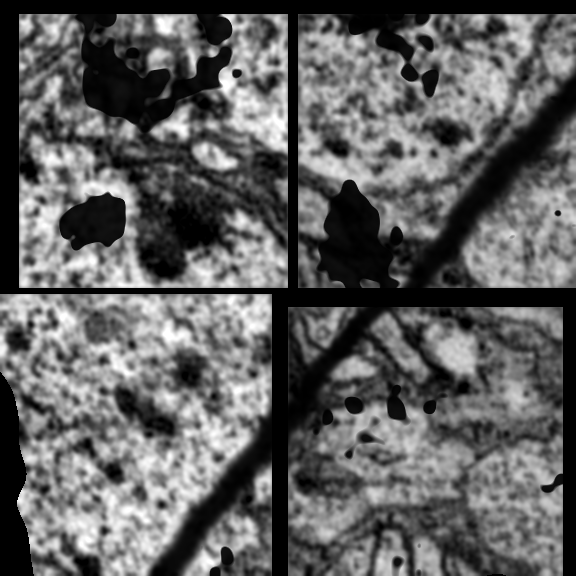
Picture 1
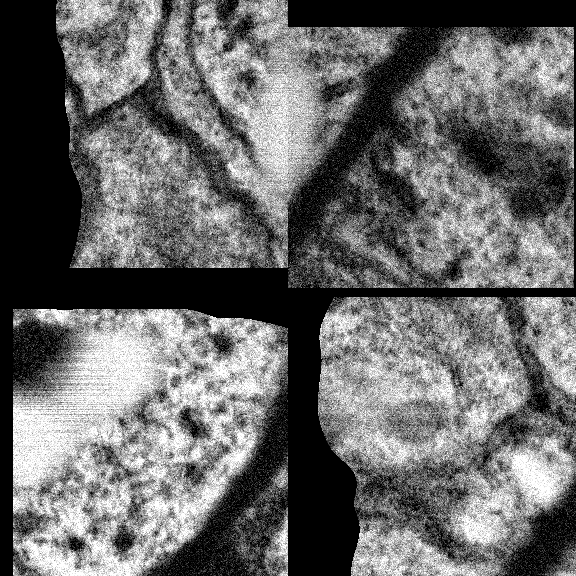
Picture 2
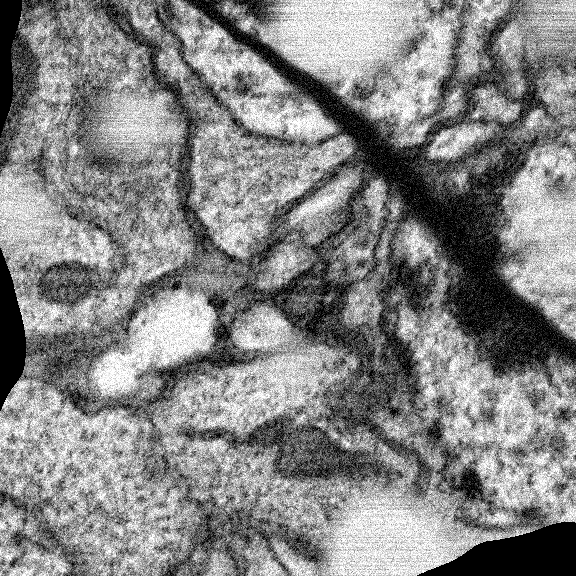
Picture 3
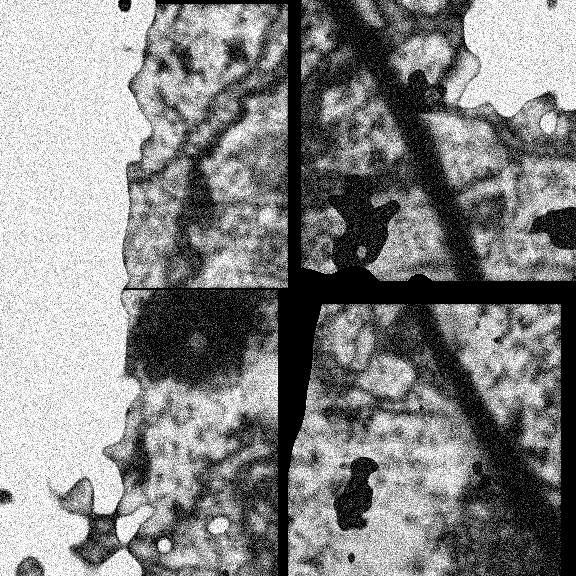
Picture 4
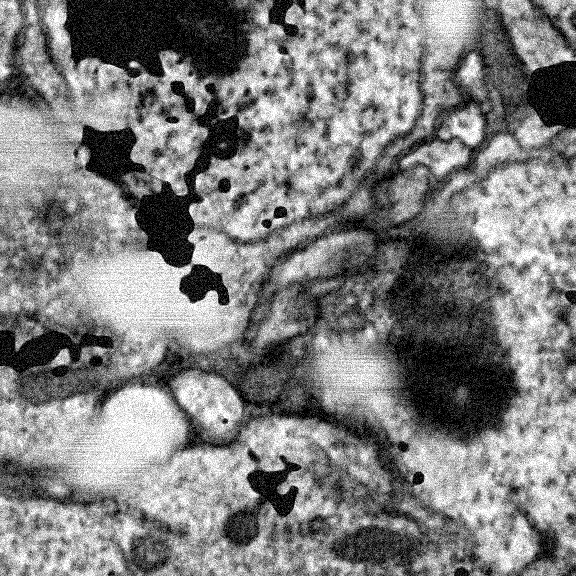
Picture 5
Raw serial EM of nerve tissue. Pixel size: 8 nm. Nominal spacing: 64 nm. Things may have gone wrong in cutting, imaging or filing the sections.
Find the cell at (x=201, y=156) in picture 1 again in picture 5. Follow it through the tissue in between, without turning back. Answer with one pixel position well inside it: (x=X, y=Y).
(x=441, y=157)

